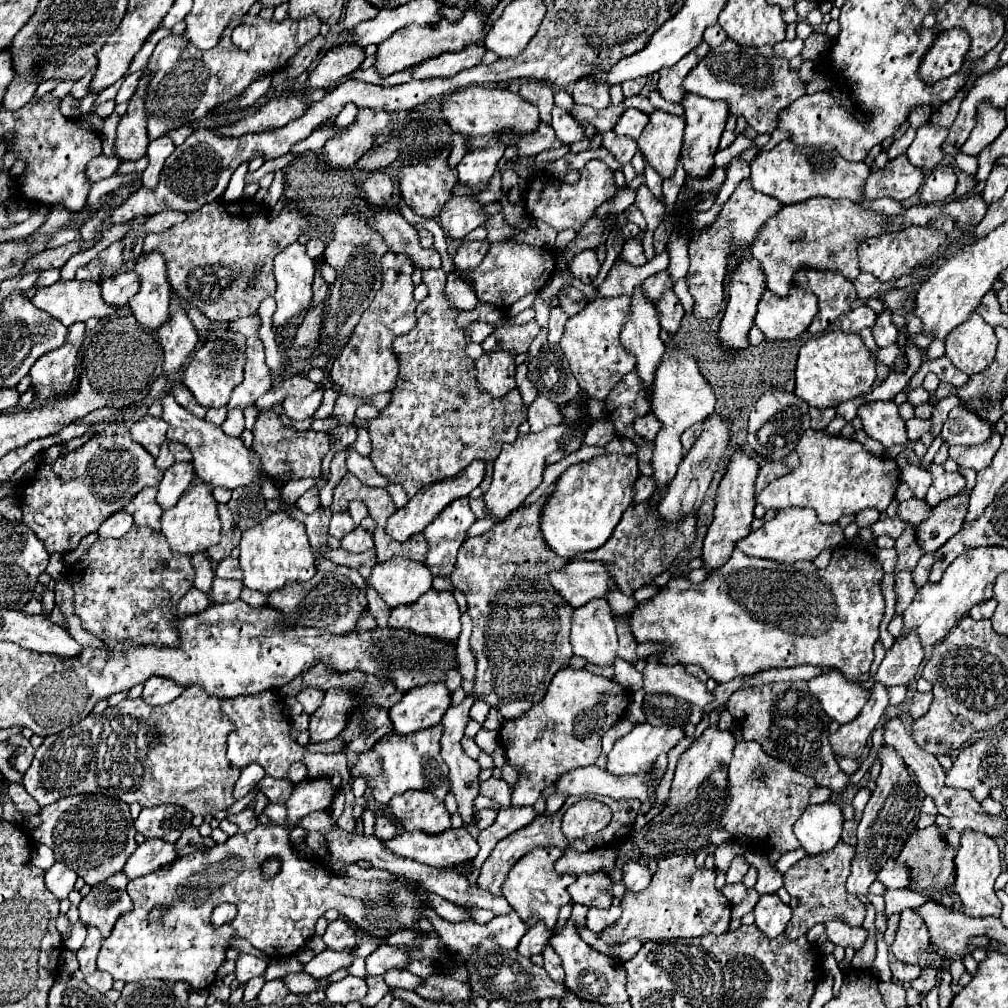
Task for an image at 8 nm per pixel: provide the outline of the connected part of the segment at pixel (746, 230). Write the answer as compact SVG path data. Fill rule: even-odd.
M743 179L737 189L733 191L733 195L727 199L727 203L721 207L717 219L713 225L701 229L699 233L693 233L689 239L689 255L691 255L691 267L687 273L687 285L689 285L689 293L695 299L695 317L697 319L713 319L723 303L723 281L727 275L727 267L731 257L739 257L739 255L747 255L763 227L763 223L771 217L777 215L777 211L783 205L761 193L755 191L749 179Z

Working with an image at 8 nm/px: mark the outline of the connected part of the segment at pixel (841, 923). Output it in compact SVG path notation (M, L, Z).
M835 917L835 919L829 919L825 923L825 929L827 929L827 937L841 945L841 947L855 947L855 949L861 949L867 933L863 927L851 927L843 917Z

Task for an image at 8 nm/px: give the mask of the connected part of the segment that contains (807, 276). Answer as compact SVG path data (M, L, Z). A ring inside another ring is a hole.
M801 269L795 275L795 285L811 291L819 299L819 315L807 329L811 335L823 333L843 313L847 313L851 309L851 303L857 299L853 283L849 283L841 273L833 271Z

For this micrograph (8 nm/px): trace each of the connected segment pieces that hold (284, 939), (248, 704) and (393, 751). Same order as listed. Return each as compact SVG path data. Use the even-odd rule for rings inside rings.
M305 779L295 785L289 801L285 803L289 829L273 822L269 826L260 824L249 833L237 833L233 837L229 837L225 843L215 845L213 849L197 849L195 853L177 857L173 863L169 863L167 869L157 869L145 877L139 877L137 881L129 881L127 893L133 899L135 907L131 913L125 913L117 919L109 939L103 941L103 947L101 947L99 959L97 959L97 967L101 971L111 973L113 979L119 979L125 983L155 977L155 979L173 981L173 983L185 981L191 985L193 991L199 991L199 989L207 989L213 983L219 965L225 961L229 937L235 933L249 939L249 943L255 949L263 951L265 955L269 953L267 957L289 957L295 951L299 951L305 945L305 941L315 933L315 923L319 917L323 917L323 913L327 909L337 909L353 925L357 925L361 931L365 931L377 939L387 939L391 933L403 931L403 929L419 931L419 927L417 927L419 919L415 917L417 911L431 909L429 903L419 897L419 893L427 893L419 881L413 881L409 877L397 877L393 881L377 881L377 879L375 881L357 881L347 875L333 875L321 867L315 867L315 862L306 861L306 858L300 858L296 854L289 842L290 827L297 825L297 821L301 817L309 815L311 811L327 809L331 805L333 797L335 797L335 791L333 791L329 779ZM265 857L269 857L269 859L275 857L275 859L279 859L279 863L283 863L281 871L271 879L263 879L263 873L261 873L261 865L263 865ZM193 875L197 875L199 887L187 885L189 877L193 877ZM225 901L237 905L237 915L231 923L213 927L209 923L211 909ZM153 905L173 905L173 909L171 909L171 913L165 913L165 917L161 921L149 923L145 913L149 913L149 909Z
M277 691L257 693L253 697L241 695L237 699L225 699L221 711L235 725L235 729L227 735L227 759L231 765L247 767L251 763L259 763L271 777L287 777L289 765L293 761L299 761L305 753L340 753L345 745L339 736L328 742L309 743L306 746L295 743L289 737L289 719L285 715L283 699Z
M441 723L433 725L431 729L421 729L409 735L389 733L381 737L381 741L373 745L373 749L357 753L357 763L353 763L351 767L351 775L367 779L367 785L379 805L387 805L393 795L405 793L409 789L431 791L439 801L443 801L445 795L449 793L449 769L443 763L439 751L441 735L443 735Z

